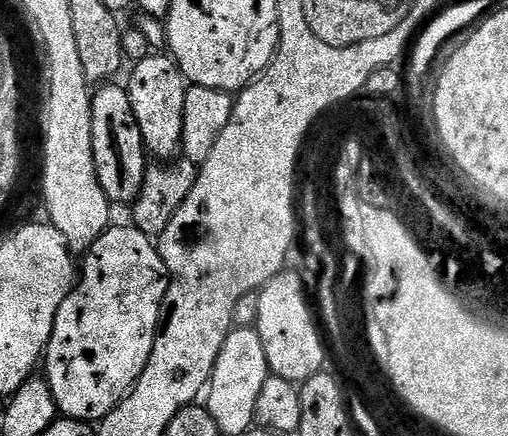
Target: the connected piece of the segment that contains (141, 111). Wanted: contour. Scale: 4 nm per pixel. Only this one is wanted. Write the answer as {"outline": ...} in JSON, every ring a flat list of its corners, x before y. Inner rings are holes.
{"outline":[[148,55,132,69,132,74,126,80,130,107,134,107,134,119,138,119,138,127,142,131,144,148,156,159,172,159,181,152,182,131,184,130,184,112,186,111,186,91,189,82,184,79,184,72,177,67,175,61,168,55]]}

